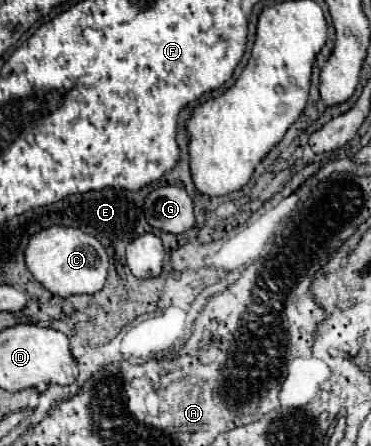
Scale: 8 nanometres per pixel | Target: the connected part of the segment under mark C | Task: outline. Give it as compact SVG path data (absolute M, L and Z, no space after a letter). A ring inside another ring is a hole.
M53 225L33 235L25 249L25 263L31 275L47 291L59 297L99 293L105 287L105 279L109 275L109 257L105 247L93 235L87 235L75 227Z

